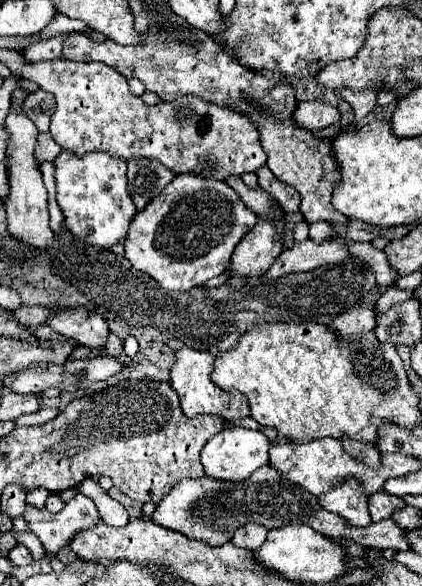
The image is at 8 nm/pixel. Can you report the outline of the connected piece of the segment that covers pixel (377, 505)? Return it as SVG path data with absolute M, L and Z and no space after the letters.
M378 491L378 493L372 493L368 497L368 503L370 503L370 517L372 521L382 521L382 519L388 519L394 515L394 511L406 507L404 499L402 497L394 497L394 495L388 495L384 491Z

